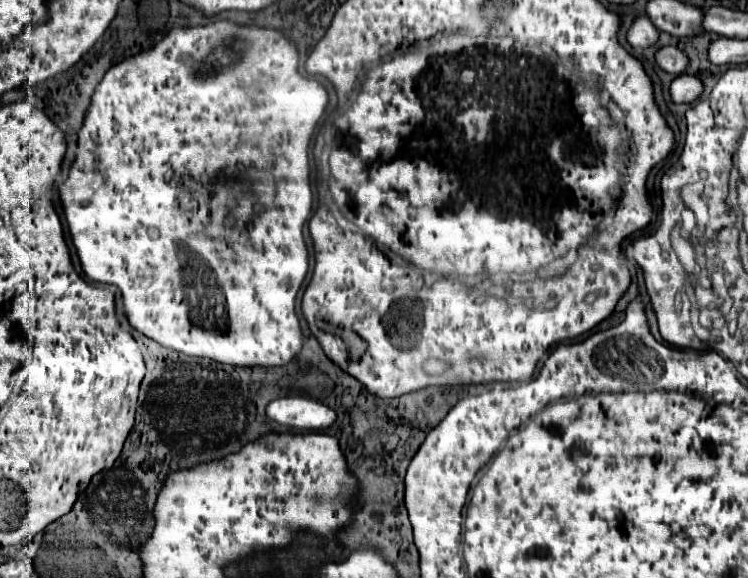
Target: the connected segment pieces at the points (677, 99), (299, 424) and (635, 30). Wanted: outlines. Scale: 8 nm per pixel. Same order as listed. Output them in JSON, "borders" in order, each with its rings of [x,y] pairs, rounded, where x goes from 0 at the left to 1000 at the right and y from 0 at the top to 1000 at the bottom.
{"borders":[[[[906,130],[896,144],[896,171],[901,178],[925,178],[936,168],[939,144],[925,130]]],[[[377,687],[366,690],[356,704],[356,718],[380,735],[393,742],[436,742],[447,732],[449,715],[436,701],[409,690],[409,687]]],[[[850,29],[837,57],[837,67],[848,85],[864,85],[880,71],[880,50],[866,29]]]]}

